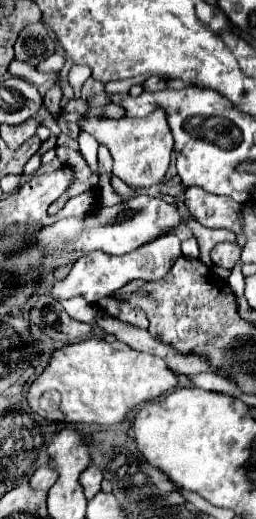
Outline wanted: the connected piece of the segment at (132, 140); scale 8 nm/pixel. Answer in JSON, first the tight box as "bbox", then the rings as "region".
{"bbox":[78,107,172,189],"region":[[[156,107],[150,115],[142,119],[122,117],[118,121],[104,117],[80,117],[78,127],[90,133],[100,145],[106,145],[114,159],[114,175],[120,177],[126,185],[136,189],[148,189],[162,183],[172,155],[172,131],[166,121],[166,109]]]}

